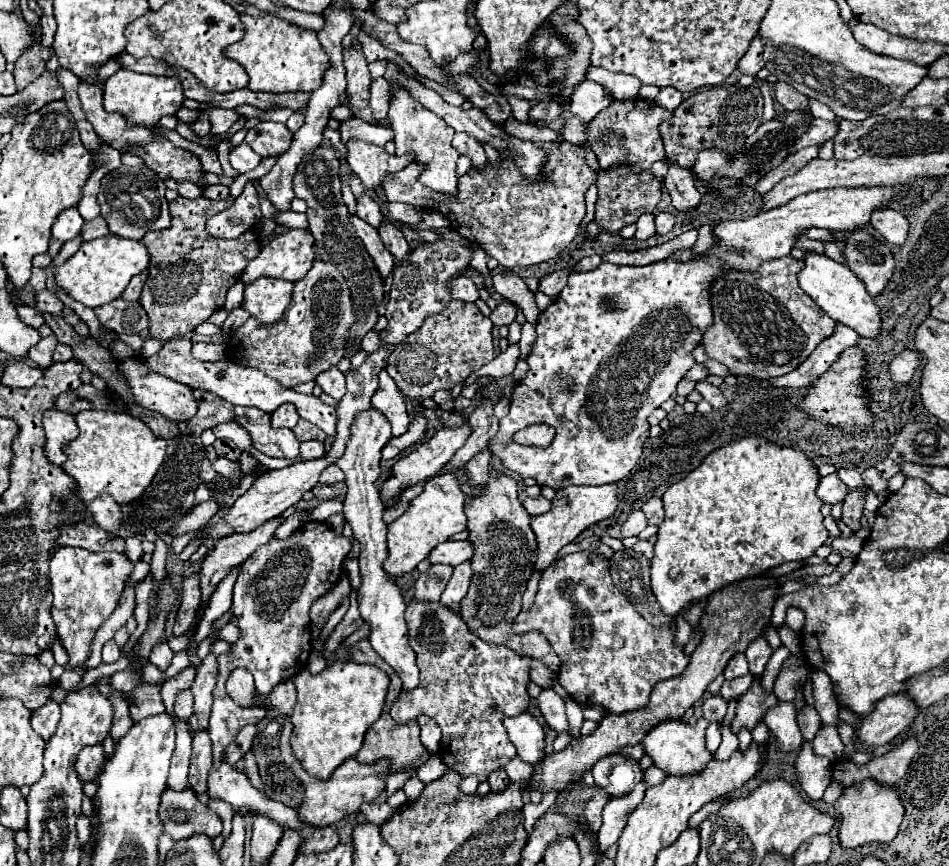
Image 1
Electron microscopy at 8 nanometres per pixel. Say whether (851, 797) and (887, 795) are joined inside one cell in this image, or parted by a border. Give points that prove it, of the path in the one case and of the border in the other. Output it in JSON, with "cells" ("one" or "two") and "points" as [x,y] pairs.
{"cells":"one","points":[[856,800]]}

